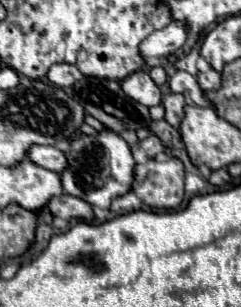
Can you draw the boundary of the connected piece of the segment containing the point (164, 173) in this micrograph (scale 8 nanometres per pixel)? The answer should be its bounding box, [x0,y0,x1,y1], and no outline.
[132,158,184,208]

